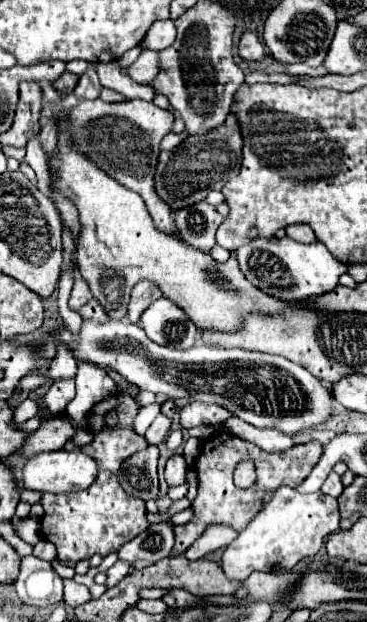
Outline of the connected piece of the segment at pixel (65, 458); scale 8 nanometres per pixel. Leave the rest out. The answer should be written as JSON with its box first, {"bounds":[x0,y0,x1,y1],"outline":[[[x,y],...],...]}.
{"bounds":[24,450,98,492],"outline":[[[56,450],[56,452],[40,452],[32,458],[28,458],[24,466],[24,488],[38,490],[38,492],[78,492],[92,486],[96,480],[98,464],[92,460],[92,456],[80,452],[80,450]]]}

